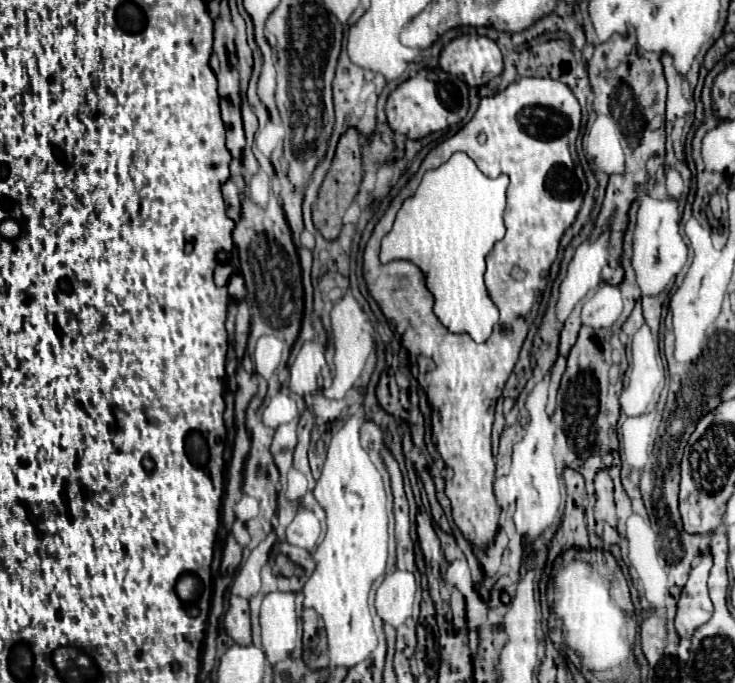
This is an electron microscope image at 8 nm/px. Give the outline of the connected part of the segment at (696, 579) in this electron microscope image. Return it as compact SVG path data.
M711 554L704 555L701 562L691 569L689 579L683 587L681 599L677 603L677 617L675 617L675 629L683 639L691 639L695 629L707 623L713 615L713 605L707 591L707 577L712 566Z

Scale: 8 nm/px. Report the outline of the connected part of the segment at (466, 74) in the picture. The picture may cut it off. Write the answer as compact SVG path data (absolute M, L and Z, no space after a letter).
M461 35L443 47L439 55L439 65L445 73L461 77L469 87L481 87L503 71L503 57L495 41L481 35Z

